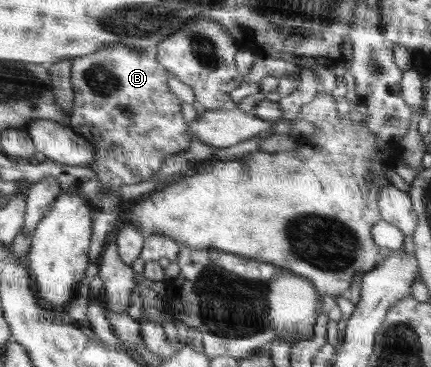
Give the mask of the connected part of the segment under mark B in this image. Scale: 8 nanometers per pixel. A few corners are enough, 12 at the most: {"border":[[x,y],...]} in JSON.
{"border":[[156,48],[72,61],[67,125],[104,193],[188,149]]}

